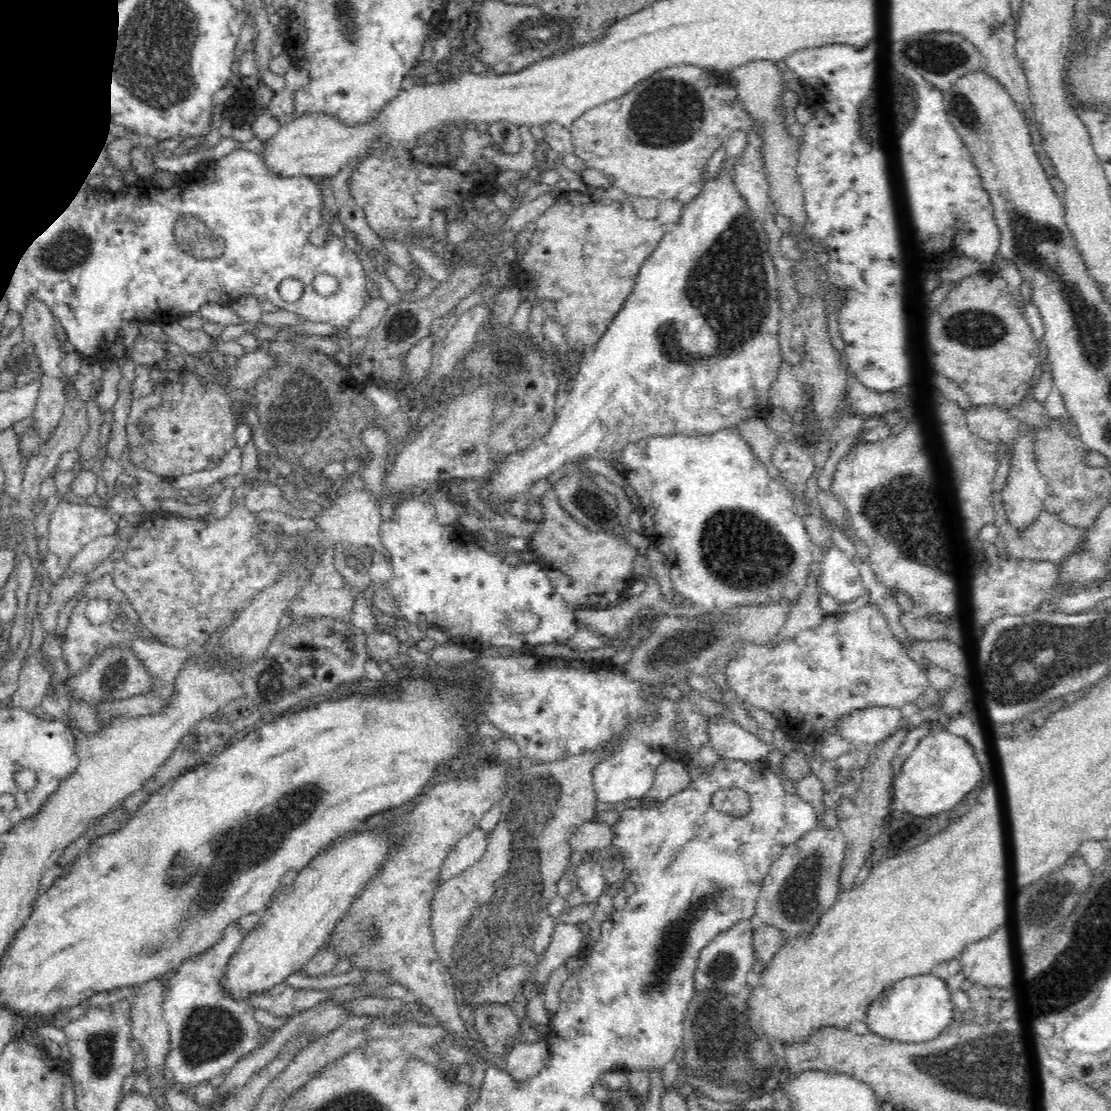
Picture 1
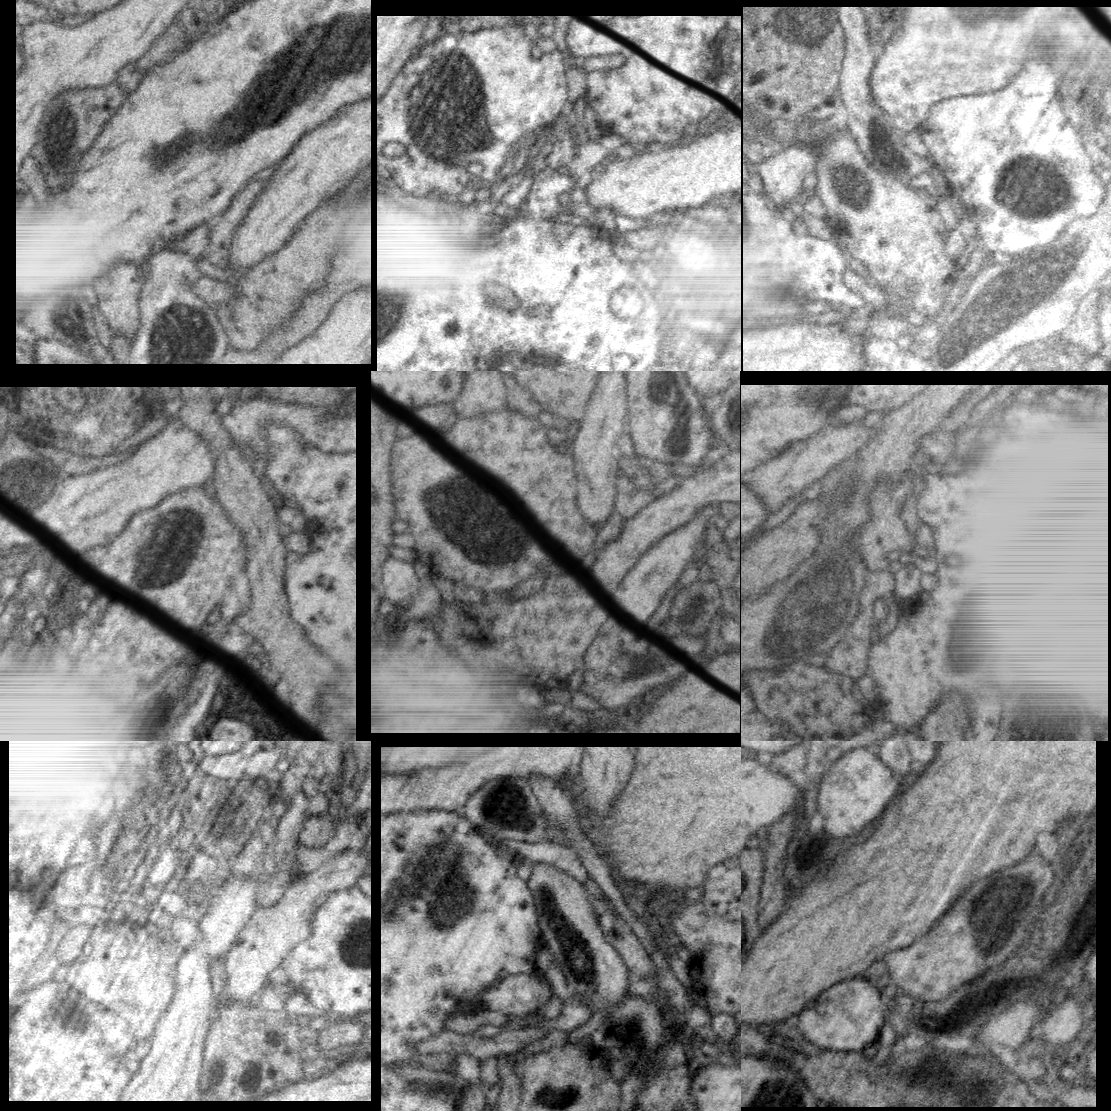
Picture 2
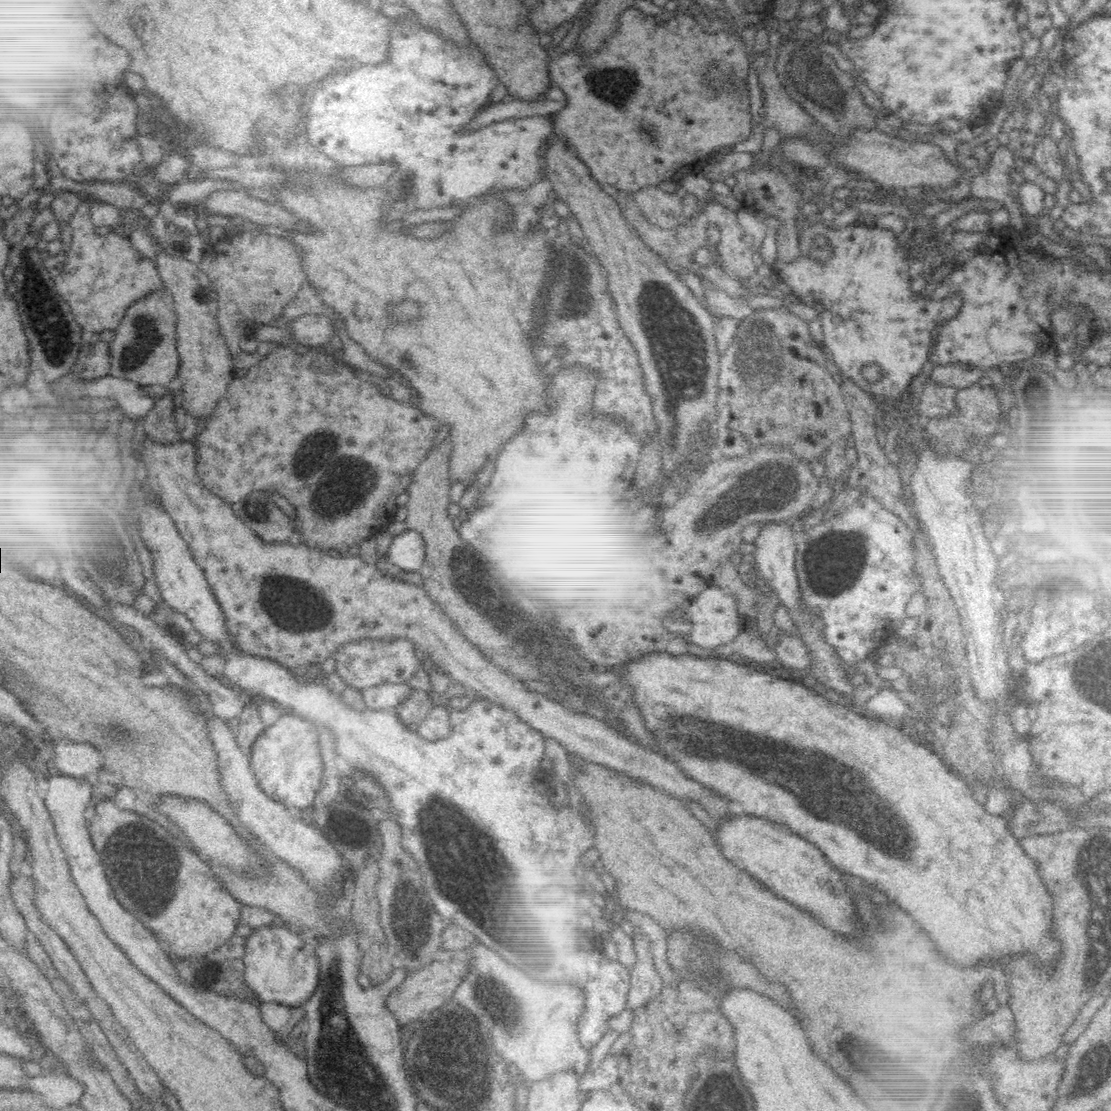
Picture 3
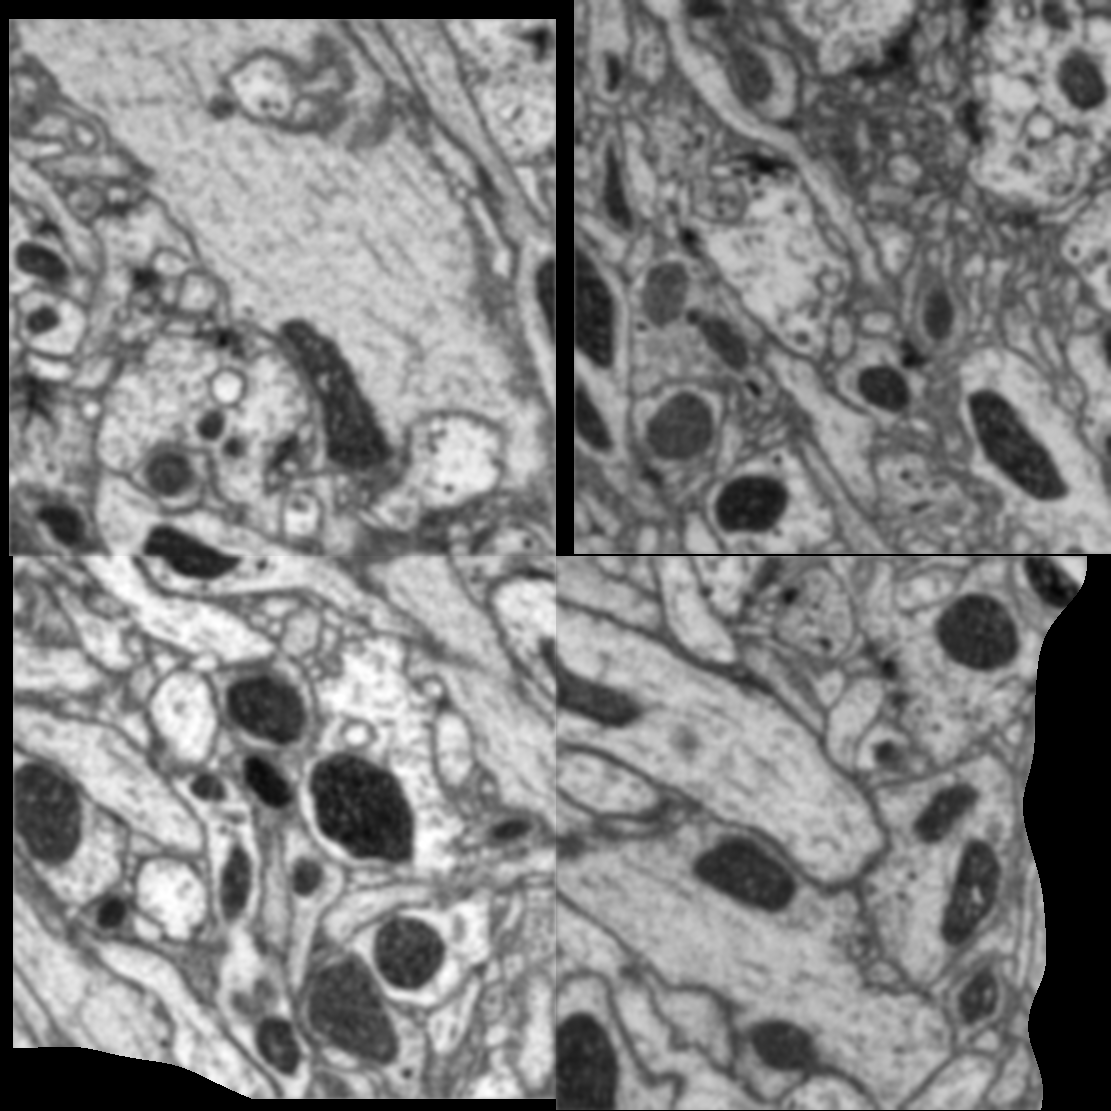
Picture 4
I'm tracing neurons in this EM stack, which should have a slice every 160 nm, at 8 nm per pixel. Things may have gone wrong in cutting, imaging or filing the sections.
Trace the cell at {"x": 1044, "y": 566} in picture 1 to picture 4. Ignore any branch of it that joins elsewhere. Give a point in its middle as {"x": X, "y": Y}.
{"x": 164, "y": 399}

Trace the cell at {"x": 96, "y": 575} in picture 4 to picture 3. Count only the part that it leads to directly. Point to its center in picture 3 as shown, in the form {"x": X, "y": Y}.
{"x": 473, "y": 811}

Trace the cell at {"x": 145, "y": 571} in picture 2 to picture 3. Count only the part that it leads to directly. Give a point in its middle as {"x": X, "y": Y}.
{"x": 648, "y": 108}

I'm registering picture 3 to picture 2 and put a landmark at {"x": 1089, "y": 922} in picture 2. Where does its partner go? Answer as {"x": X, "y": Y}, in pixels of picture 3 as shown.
{"x": 47, "y": 862}

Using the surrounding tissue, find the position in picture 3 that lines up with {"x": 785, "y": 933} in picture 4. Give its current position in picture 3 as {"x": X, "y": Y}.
{"x": 922, "y": 980}

